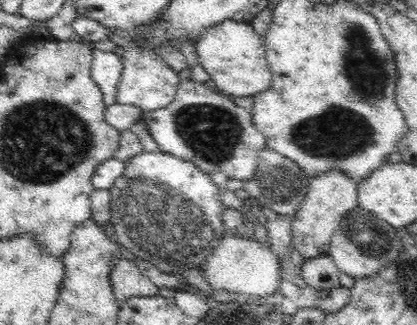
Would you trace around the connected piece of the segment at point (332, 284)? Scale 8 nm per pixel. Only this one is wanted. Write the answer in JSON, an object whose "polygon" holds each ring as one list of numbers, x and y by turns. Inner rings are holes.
{"polygon":[[328,254,304,260,301,274,311,288,331,290,340,286,340,270]]}

